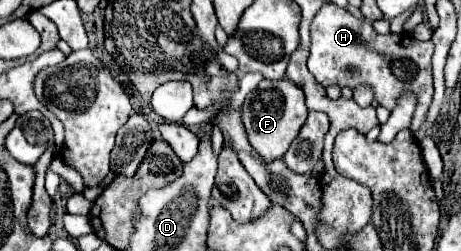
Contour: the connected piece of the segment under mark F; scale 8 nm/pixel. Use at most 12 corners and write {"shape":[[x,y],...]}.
{"shape":[[264,79],[242,105],[252,149],[284,157],[304,125],[302,89]]}

